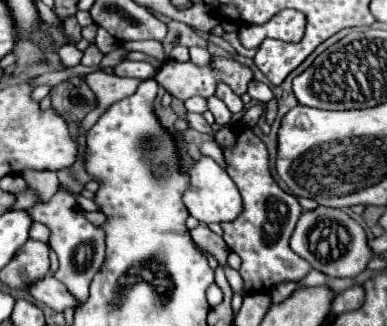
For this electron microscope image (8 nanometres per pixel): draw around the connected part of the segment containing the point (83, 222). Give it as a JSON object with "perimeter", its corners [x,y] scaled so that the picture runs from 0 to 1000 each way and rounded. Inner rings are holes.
{"perimeter":[[[150,586],[129,617],[98,623],[70,647],[83,653],[88,678],[98,678],[129,702],[124,752],[150,782],[150,807],[155,807],[145,850],[196,911],[196,923],[217,929],[227,917],[233,862],[253,837],[253,825],[269,801],[269,727],[274,727],[269,709],[258,696],[238,690],[217,666],[217,647],[207,641],[196,604],[171,586]]]}

